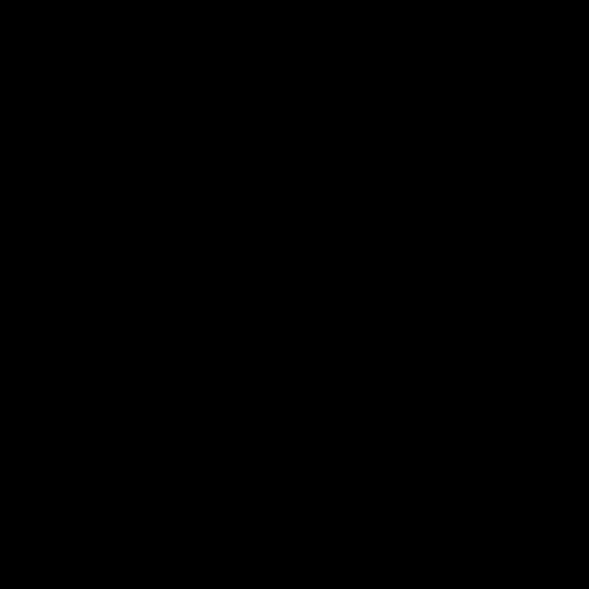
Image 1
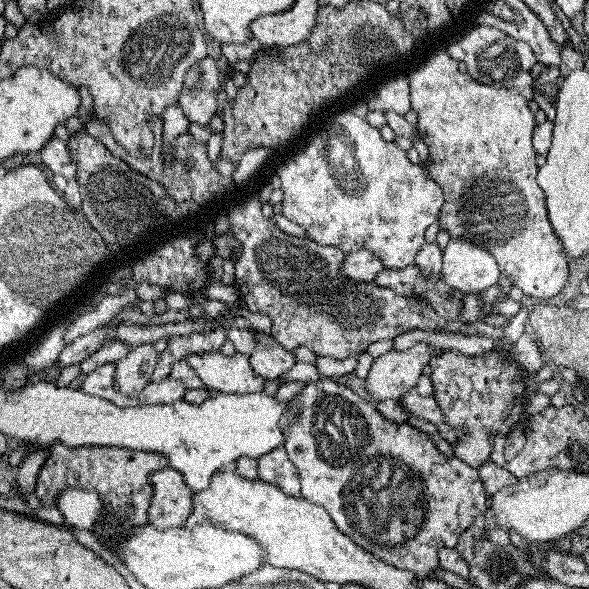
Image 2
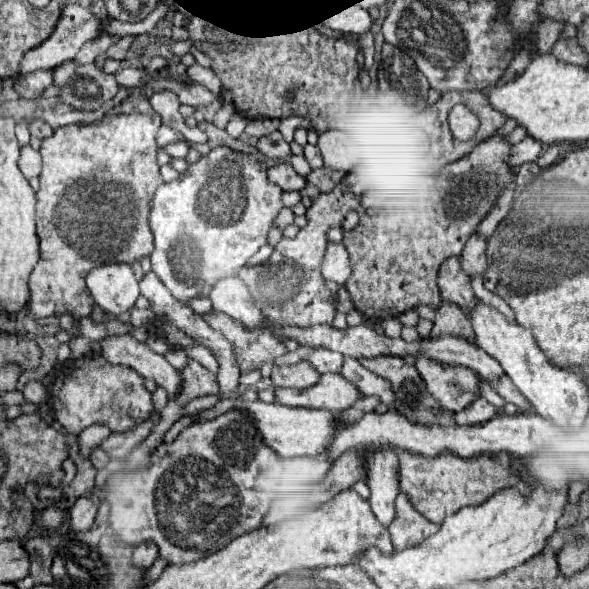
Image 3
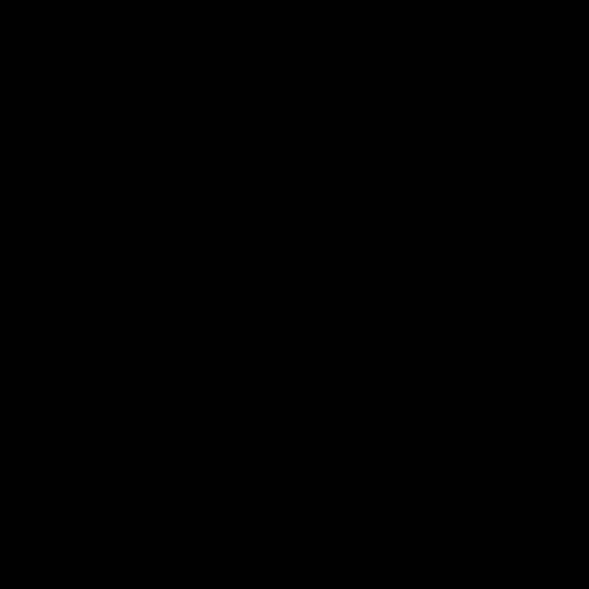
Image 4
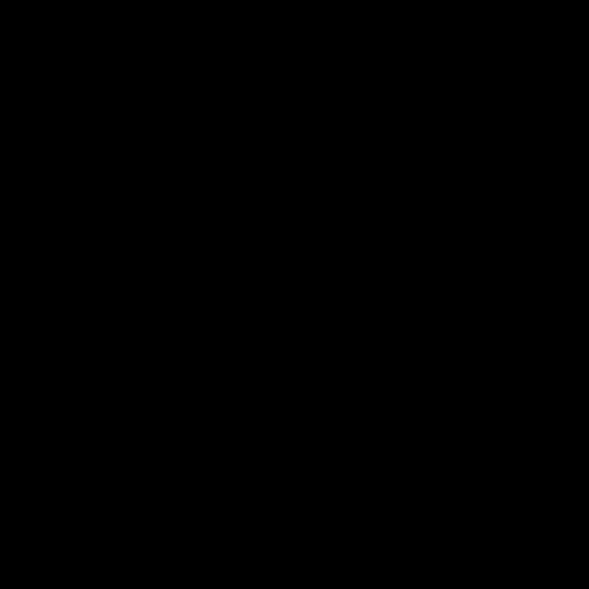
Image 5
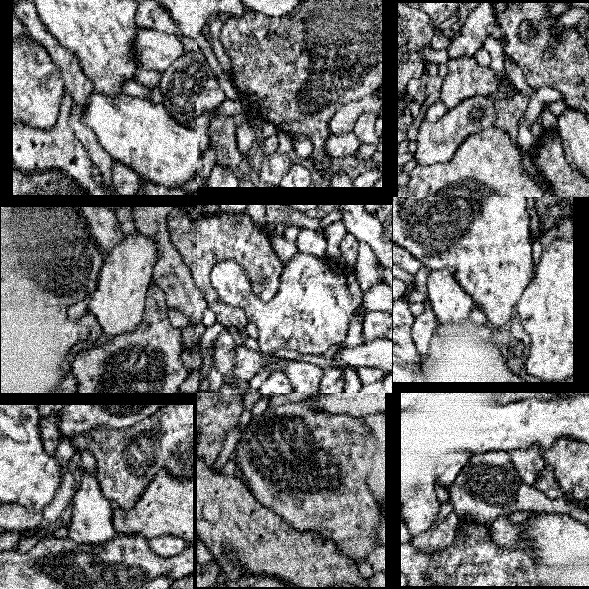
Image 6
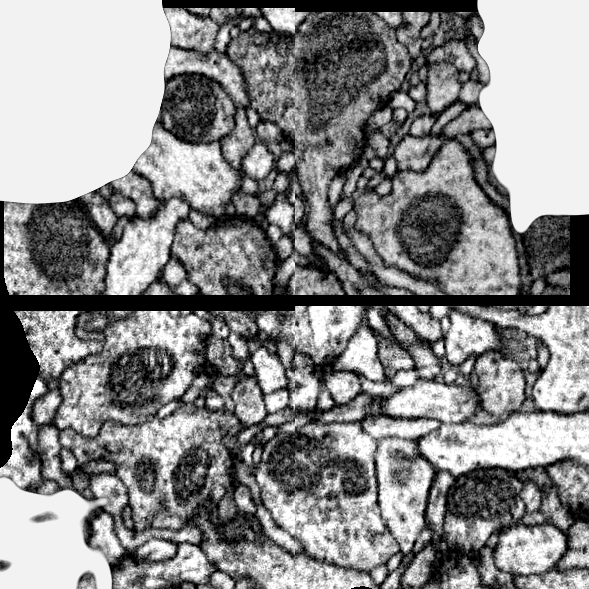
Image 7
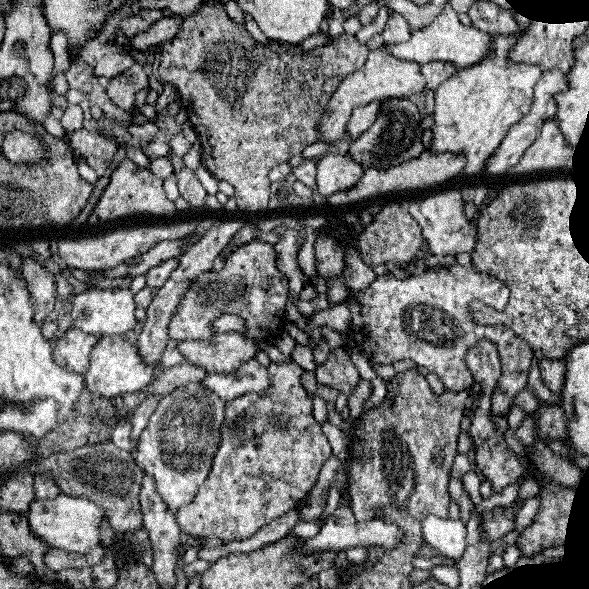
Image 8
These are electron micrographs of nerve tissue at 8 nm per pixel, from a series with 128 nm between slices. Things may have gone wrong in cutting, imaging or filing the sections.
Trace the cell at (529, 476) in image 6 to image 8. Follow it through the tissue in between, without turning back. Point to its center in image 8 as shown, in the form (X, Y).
(44, 489)

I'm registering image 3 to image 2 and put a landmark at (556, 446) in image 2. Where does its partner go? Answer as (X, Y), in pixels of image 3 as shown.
(27, 453)

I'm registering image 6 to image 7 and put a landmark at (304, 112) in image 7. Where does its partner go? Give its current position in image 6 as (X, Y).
(312, 90)

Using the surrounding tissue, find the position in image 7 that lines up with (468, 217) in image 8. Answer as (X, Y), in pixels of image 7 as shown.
(122, 242)

